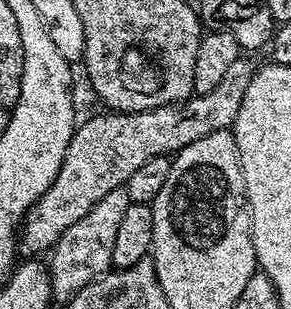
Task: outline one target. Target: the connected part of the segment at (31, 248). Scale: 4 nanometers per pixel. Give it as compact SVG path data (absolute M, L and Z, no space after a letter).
M248 53L241 54L234 65L230 65L230 70L226 77L222 77L222 82L210 89L210 93L201 95L193 94L192 98L184 100L183 103L171 103L165 107L155 107L149 111L126 111L123 113L103 113L104 115L92 115L88 120L81 122L70 137L70 145L66 145L66 157L62 157L62 169L58 169L58 177L38 197L38 201L24 214L24 221L20 224L18 232L18 251L24 257L40 257L40 254L51 252L62 233L74 225L74 221L82 221L106 193L114 189L124 187L128 182L130 173L135 173L145 161L150 161L150 157L159 155L175 156L177 151L181 151L186 145L206 137L210 133L227 131L235 128L238 109L242 109L242 97L246 97L246 89L250 89L250 81L258 70L258 63L255 63L253 56Z

